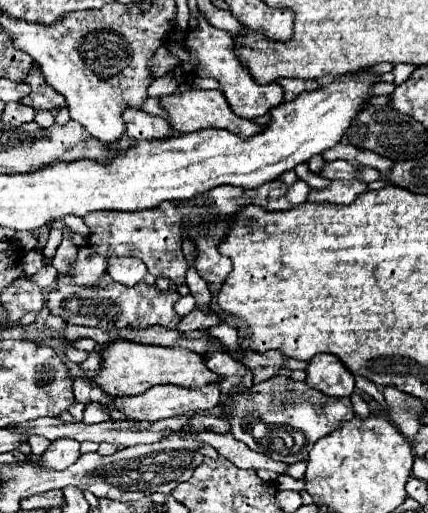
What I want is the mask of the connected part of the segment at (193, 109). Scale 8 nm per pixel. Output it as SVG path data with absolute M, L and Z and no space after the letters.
M188 88L180 94L170 94L170 96L162 96L160 98L160 106L166 110L168 114L168 122L174 130L178 130L180 134L188 134L188 132L196 132L200 128L224 128L240 138L250 138L252 134L264 130L262 126L254 124L252 120L246 120L246 118L240 118L236 116L224 94L220 90L198 90L198 88Z

